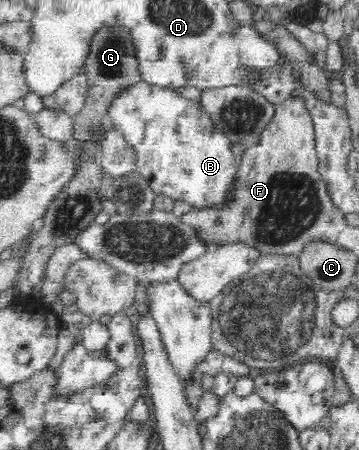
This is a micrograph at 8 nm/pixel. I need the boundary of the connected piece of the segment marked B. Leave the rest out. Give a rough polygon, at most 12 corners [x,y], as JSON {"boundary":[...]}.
{"boundary":[[138,80],[105,115],[153,191],[221,202],[232,144],[195,100]]}

